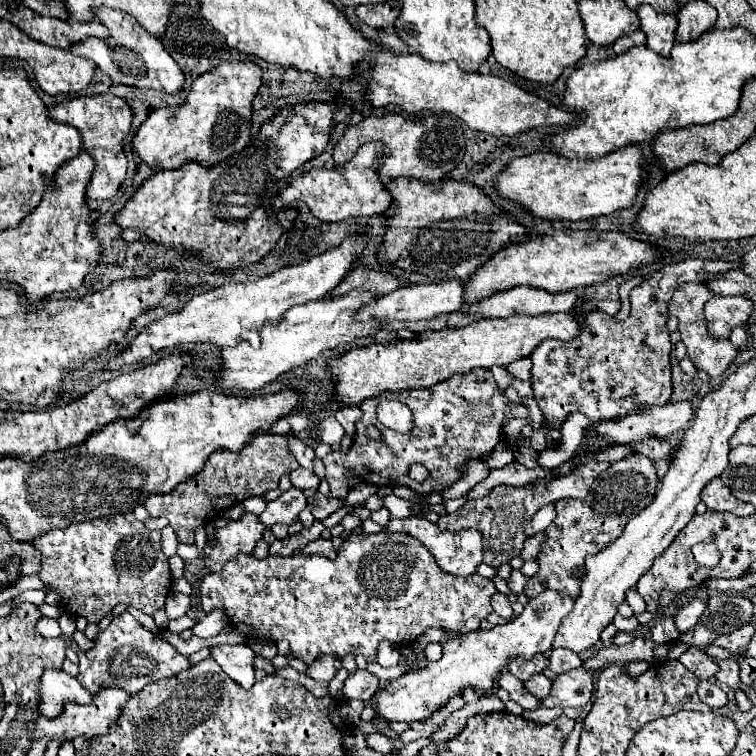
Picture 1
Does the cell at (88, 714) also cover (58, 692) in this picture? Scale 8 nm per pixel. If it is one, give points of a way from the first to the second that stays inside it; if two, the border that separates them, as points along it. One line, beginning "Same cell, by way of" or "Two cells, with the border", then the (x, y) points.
Two cells, with the border (40, 716), (48, 718), (58, 717), (63, 712), (66, 701), (78, 703), (79, 705), (89, 704), (92, 701), (93, 694)

